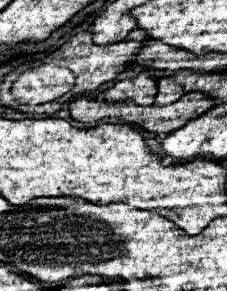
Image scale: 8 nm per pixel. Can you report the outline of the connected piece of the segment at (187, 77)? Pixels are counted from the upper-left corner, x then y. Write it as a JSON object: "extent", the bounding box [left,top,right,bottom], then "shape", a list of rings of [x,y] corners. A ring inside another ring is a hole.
{"extent":[154,71,202,105],"shape":[[[180,71],[170,77],[162,77],[158,81],[158,95],[154,105],[170,105],[190,91],[202,91],[202,73]]]}

